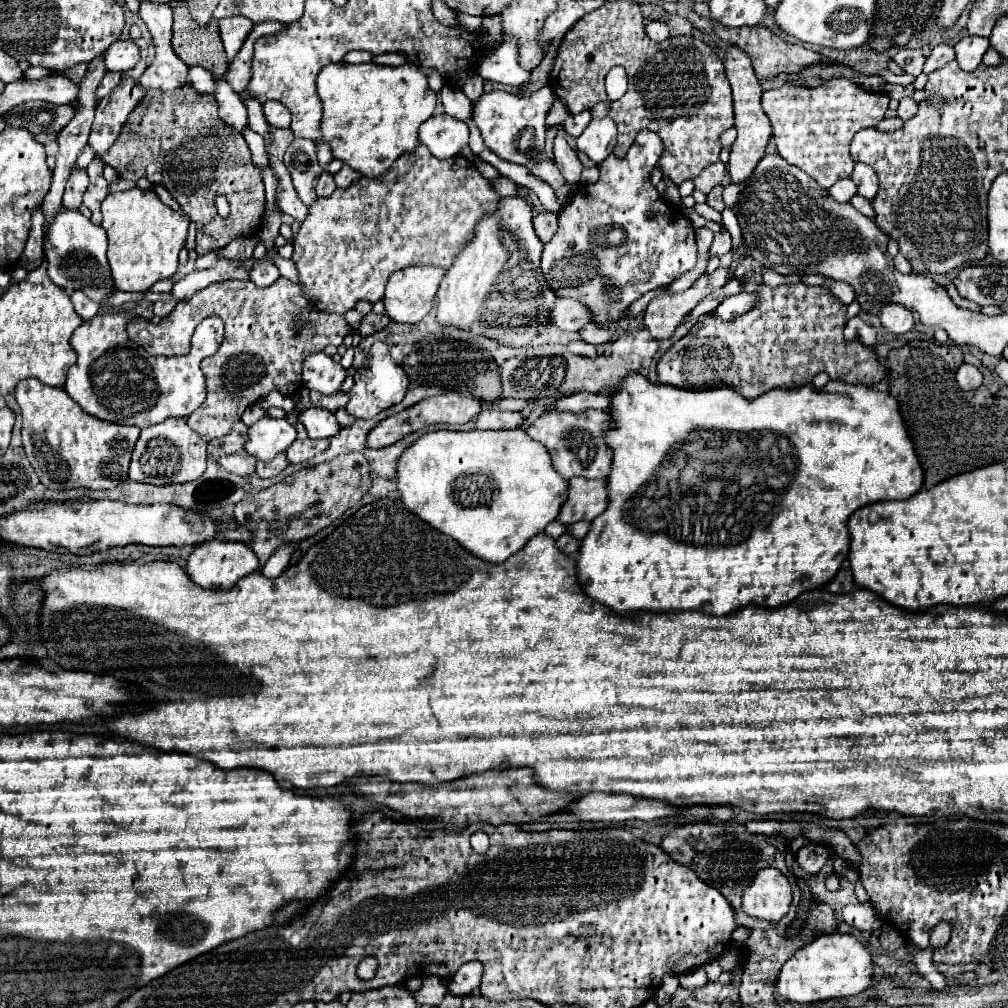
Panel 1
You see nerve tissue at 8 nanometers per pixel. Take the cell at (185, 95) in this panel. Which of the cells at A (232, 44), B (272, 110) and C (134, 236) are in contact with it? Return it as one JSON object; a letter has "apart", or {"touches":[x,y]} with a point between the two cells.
{"A":"apart","B":"apart","C":{"touches":[186,216]}}

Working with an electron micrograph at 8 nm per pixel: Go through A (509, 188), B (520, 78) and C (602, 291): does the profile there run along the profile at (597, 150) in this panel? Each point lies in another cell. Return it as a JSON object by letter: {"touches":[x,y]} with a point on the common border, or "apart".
{"A":"apart","B":"apart","C":{"touches":[605,159]}}

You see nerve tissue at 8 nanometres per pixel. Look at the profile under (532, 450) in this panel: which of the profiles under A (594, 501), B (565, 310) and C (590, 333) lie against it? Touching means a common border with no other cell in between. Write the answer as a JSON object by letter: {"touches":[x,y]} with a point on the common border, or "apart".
{"A":{"touches":[564,499]},"B":"apart","C":"apart"}

